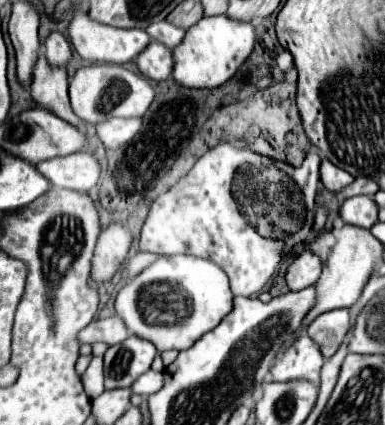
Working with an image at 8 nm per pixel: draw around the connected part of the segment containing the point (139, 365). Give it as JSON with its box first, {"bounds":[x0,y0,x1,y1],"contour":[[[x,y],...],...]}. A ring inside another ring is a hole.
{"bounds":[105,335,157,389],"contour":[[[131,335],[105,353],[105,389],[131,387],[137,377],[149,371],[157,349],[151,341]]]}

